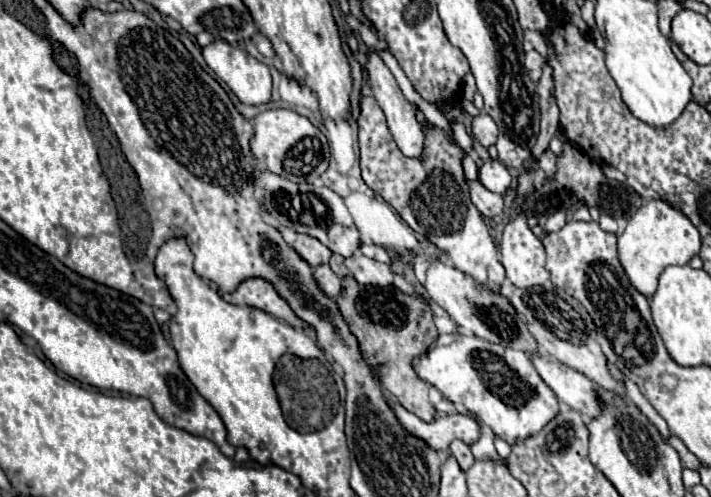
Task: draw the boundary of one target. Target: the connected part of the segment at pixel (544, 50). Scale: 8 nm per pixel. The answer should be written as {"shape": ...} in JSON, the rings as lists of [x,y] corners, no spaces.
{"shape":[[[527,31],[527,33],[525,33],[523,49],[525,49],[525,53],[527,53],[527,51],[531,51],[531,49],[535,49],[535,51],[539,51],[539,53],[541,53],[545,58],[549,58],[553,54],[552,49],[547,47],[546,43],[543,43],[541,34],[533,33],[533,31]]]}

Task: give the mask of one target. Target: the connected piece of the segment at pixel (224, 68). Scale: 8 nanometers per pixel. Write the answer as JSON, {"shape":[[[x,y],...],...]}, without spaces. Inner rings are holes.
{"shape":[[[215,39],[207,47],[203,47],[203,57],[205,57],[207,65],[211,67],[211,71],[229,85],[229,89],[237,95],[237,99],[241,103],[263,105],[263,103],[271,101],[271,73],[269,73],[269,67],[263,65],[261,61],[257,61],[255,57],[251,57],[247,51],[243,51],[239,47],[231,47],[223,39]]]}

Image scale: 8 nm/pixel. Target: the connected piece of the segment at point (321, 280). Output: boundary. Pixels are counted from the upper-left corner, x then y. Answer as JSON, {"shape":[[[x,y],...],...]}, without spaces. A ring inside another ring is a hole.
{"shape":[[[329,265],[315,267],[313,277],[315,277],[319,289],[321,289],[329,299],[333,299],[333,297],[339,295],[339,291],[341,291],[341,279],[329,269]]]}

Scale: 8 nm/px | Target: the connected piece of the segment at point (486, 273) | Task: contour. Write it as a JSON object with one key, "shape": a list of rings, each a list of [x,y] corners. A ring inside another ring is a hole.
{"shape":[[[363,97],[359,115],[359,147],[363,181],[381,195],[411,229],[423,233],[439,249],[449,253],[455,267],[471,275],[491,293],[499,293],[505,281],[505,269],[499,261],[499,251],[467,195],[467,183],[461,167],[463,149],[453,145],[437,127],[425,129],[425,151],[419,159],[407,159],[395,145],[381,107],[373,97]]]}

